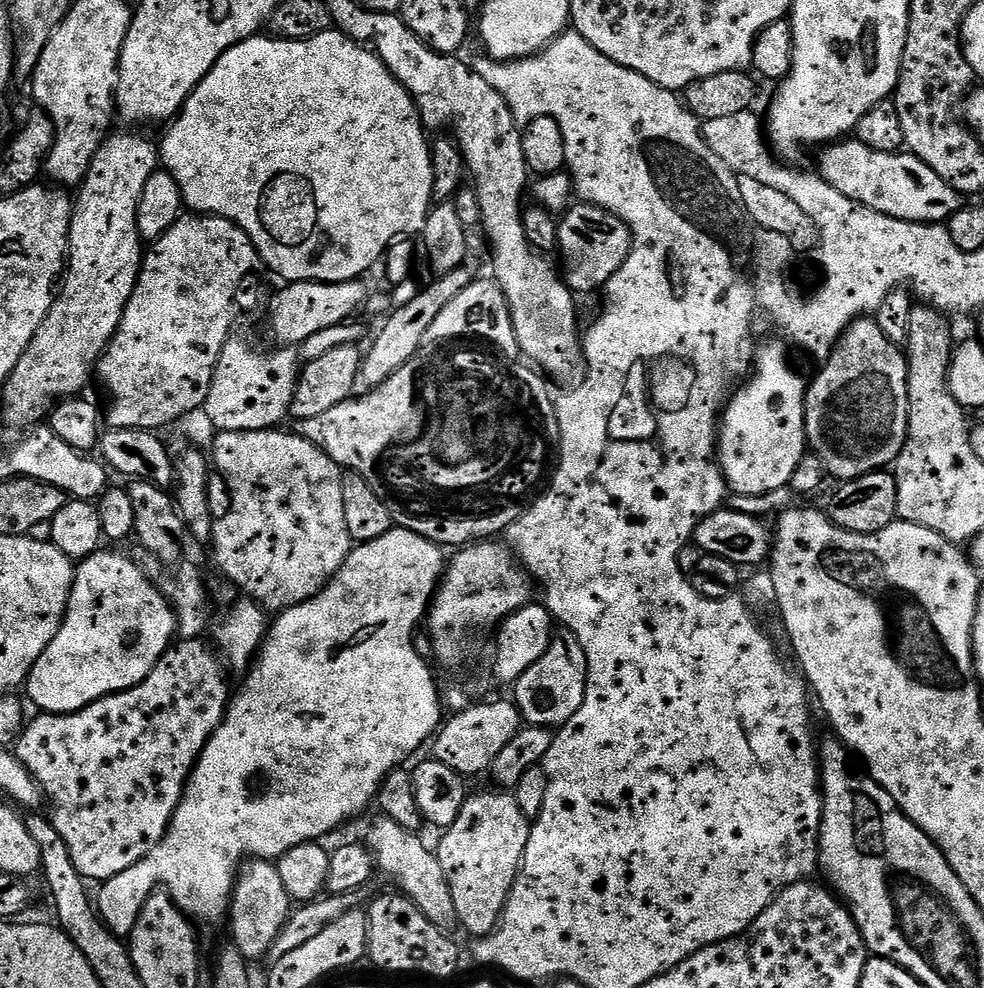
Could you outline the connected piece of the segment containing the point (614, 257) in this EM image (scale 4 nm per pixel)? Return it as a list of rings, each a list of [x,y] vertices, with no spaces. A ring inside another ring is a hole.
[[[577,203],[559,217],[556,226],[556,248],[564,263],[562,279],[573,293],[603,289],[618,274],[632,252],[632,235],[625,224],[614,214],[596,208],[593,204]]]

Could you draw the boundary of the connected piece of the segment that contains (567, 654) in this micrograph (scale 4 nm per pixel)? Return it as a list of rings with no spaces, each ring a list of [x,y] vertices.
[[[560,630],[553,635],[546,654],[542,654],[542,658],[538,658],[530,670],[514,681],[514,703],[529,725],[559,730],[566,722],[570,722],[570,718],[574,718],[574,714],[578,714],[578,706],[582,706],[586,694],[587,681],[588,663],[582,642],[578,642],[574,633]]]

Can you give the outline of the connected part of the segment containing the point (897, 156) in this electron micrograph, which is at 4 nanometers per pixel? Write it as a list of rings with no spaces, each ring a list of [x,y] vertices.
[[[855,138],[833,142],[820,156],[820,179],[826,181],[838,194],[846,194],[854,203],[878,210],[890,218],[919,224],[944,224],[962,206],[961,193],[955,192],[926,162],[907,151],[879,152],[870,150]]]

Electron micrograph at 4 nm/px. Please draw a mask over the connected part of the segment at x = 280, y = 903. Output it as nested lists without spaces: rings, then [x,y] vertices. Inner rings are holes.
[[[256,860],[249,863],[237,875],[236,886],[232,889],[232,903],[230,905],[231,943],[245,961],[264,960],[271,944],[278,938],[279,932],[293,911],[294,901],[289,896],[286,886],[282,886],[282,874],[278,874],[276,864],[266,860]]]

